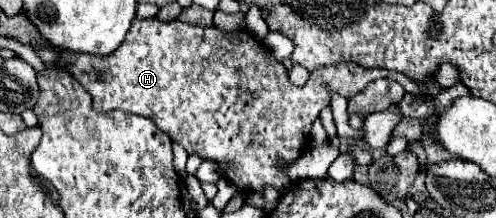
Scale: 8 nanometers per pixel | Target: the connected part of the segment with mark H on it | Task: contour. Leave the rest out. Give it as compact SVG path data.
M135 18L135 20L133 20L133 26L131 26L131 30L129 30L129 38L125 38L125 42L123 42L113 54L109 54L109 56L101 57L91 54L73 54L73 52L61 50L61 48L57 48L57 52L59 52L57 66L59 66L59 68L65 68L69 74L73 72L73 76L81 82L81 86L85 86L85 90L87 90L87 86L89 86L89 94L91 94L91 98L93 98L93 110L95 110L95 112L123 110L123 112L137 114L137 116L143 116L143 118L153 120L163 132L169 134L169 138L171 138L173 142L181 144L181 146L187 150L187 154L197 154L197 156L201 156L203 160L213 160L213 162L219 166L219 174L221 174L225 180L233 182L240 191L253 190L253 192L263 192L265 186L273 186L273 188L277 188L277 190L283 190L283 188L286 188L290 184L289 179L279 170L279 166L281 166L281 164L291 164L291 162L295 162L295 160L303 154L303 148L307 148L307 144L311 142L311 124L313 124L313 120L315 120L315 118L319 116L319 112L331 102L329 92L337 92L337 94L341 94L341 96L345 96L345 98L348 99L351 98L351 96L355 96L357 92L365 90L365 86L367 86L369 82L377 80L377 78L395 80L395 82L399 82L409 94L421 94L421 92L423 92L423 94L427 94L427 96L435 96L435 94L439 94L439 92L443 90L435 80L429 80L429 82L419 84L419 82L413 82L413 80L405 78L401 72L391 72L391 70L381 70L381 68L365 70L365 68L361 68L361 66L353 66L353 62L347 62L347 64L343 62L341 66L329 66L329 68L313 70L311 76L309 76L309 80L307 80L307 84L299 88L299 86L293 86L293 84L289 82L289 76L287 76L285 66L283 66L281 62L277 62L275 56L269 52L269 48L267 48L263 42L259 42L255 36L251 36L249 30L243 28L243 30L235 30L235 32L225 32L225 30L221 30L221 28L217 28L217 26L207 26L207 28L203 28L203 26L191 26L191 24L185 24L185 22L179 22L179 20L161 22L161 20L157 20L157 18L149 18L149 20L137 20L137 18Z

